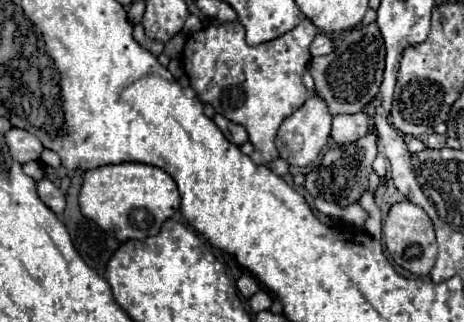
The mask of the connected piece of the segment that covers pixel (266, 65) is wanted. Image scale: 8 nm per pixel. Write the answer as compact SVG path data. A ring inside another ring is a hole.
M302 19L292 31L258 47L246 45L244 35L246 31L238 21L202 29L186 41L182 65L198 101L212 105L228 121L240 123L248 131L254 147L251 159L268 165L278 157L274 137L280 123L310 97L310 91L302 85L302 75L310 61L308 47L318 35L318 29L308 19Z

